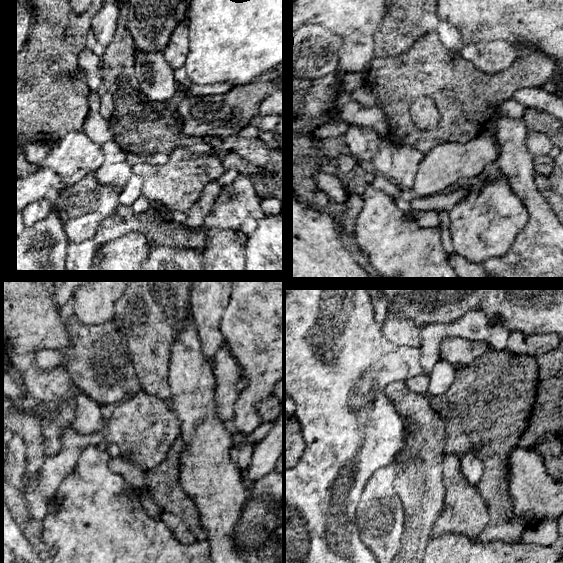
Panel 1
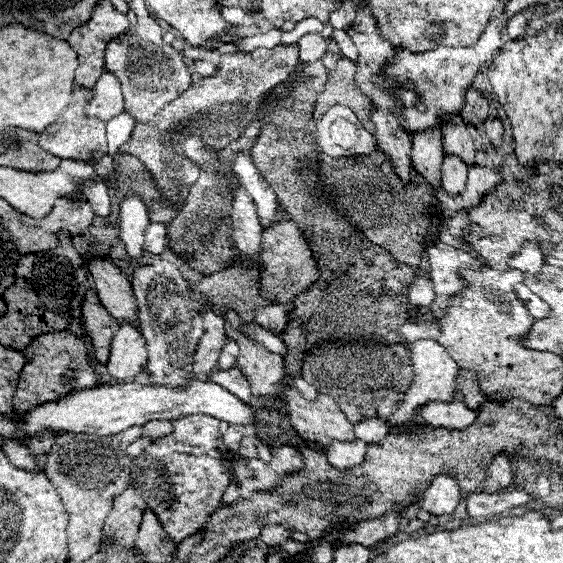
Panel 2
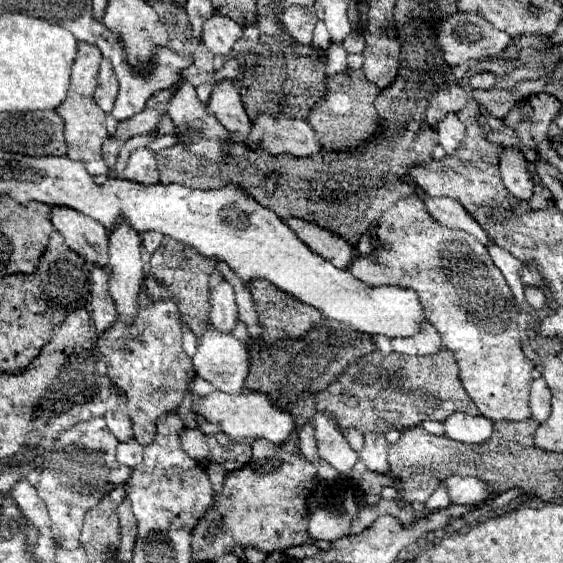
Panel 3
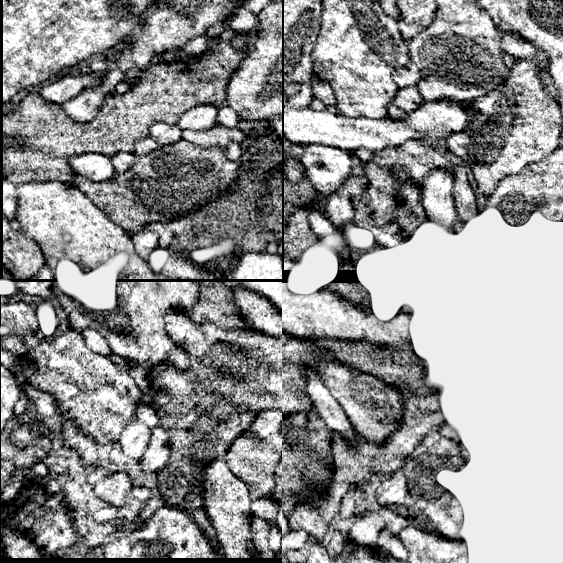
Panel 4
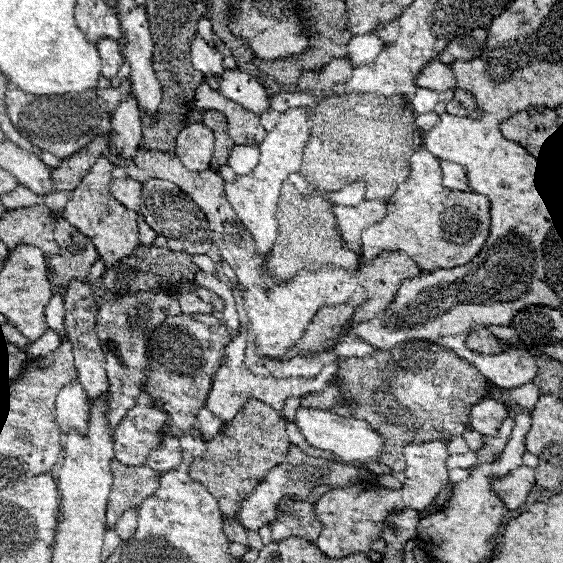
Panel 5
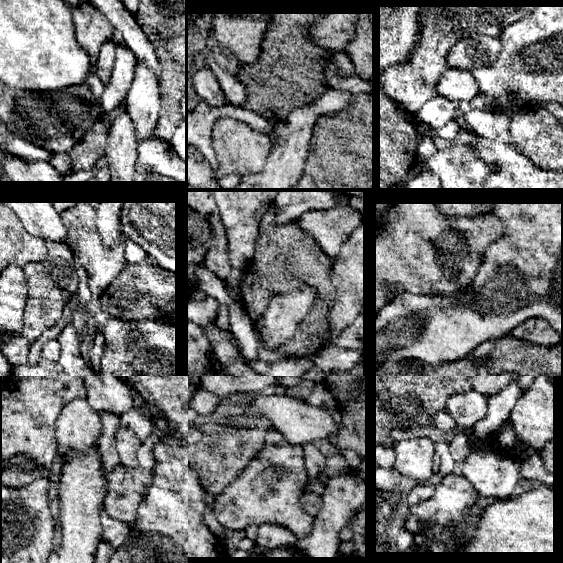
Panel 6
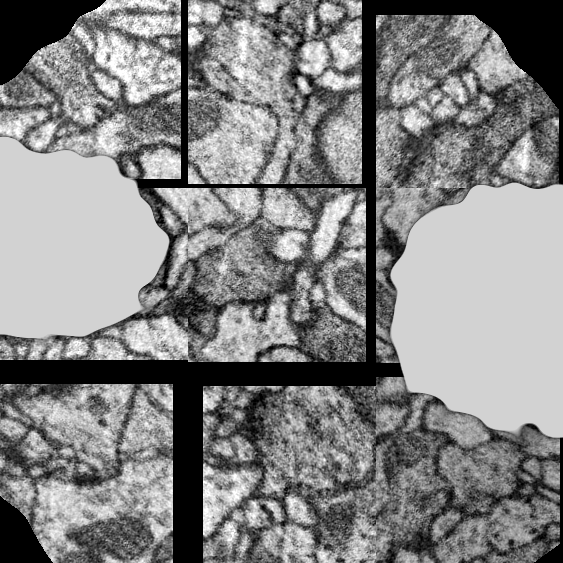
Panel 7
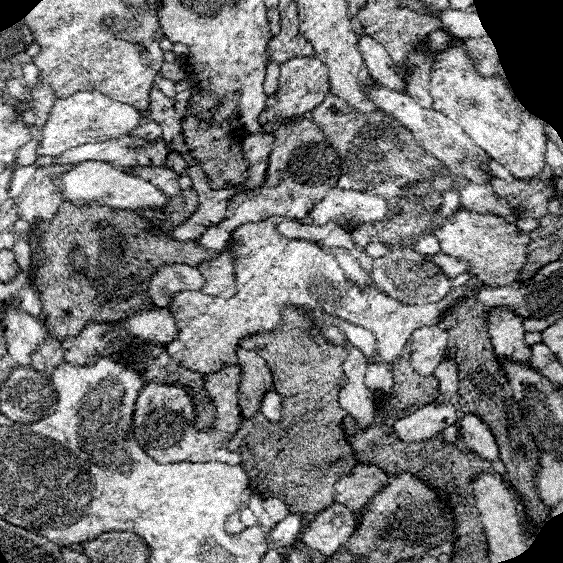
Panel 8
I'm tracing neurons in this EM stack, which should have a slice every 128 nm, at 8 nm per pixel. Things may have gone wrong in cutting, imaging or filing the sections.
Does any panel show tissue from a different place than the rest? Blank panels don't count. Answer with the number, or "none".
none

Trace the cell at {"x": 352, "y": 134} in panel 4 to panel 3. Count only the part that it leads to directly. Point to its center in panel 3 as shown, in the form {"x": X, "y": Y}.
{"x": 251, "y": 415}

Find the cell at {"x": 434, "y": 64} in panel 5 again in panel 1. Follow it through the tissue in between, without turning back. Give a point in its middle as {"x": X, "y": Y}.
{"x": 454, "y": 350}

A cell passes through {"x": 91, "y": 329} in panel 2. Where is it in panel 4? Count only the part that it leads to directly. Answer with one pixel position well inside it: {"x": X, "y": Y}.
{"x": 465, "y": 203}

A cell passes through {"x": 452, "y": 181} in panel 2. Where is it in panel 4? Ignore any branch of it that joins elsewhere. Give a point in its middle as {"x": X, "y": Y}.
{"x": 134, "y": 441}

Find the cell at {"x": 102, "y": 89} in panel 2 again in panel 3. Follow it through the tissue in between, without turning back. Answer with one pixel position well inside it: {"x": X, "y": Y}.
{"x": 106, "y": 92}

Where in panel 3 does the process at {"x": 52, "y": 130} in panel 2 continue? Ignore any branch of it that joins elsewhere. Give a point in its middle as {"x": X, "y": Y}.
{"x": 86, "y": 130}

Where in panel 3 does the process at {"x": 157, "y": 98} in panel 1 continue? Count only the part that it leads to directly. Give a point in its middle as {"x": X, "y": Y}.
{"x": 125, "y": 263}

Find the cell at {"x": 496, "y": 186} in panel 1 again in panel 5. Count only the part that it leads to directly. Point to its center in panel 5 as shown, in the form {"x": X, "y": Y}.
{"x": 352, "y": 518}

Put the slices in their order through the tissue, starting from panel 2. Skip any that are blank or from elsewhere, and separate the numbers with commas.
2, 4, 3, 7, 6, 5, 8, 1

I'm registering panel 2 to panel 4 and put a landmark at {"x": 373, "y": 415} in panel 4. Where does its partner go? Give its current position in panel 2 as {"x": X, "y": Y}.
{"x": 198, "y": 135}

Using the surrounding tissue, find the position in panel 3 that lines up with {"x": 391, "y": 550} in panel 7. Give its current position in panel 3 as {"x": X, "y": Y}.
{"x": 9, "y": 345}

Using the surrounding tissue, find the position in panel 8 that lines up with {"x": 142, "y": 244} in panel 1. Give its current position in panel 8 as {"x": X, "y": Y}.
{"x": 402, "y": 210}

